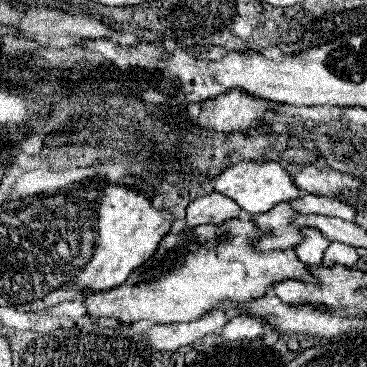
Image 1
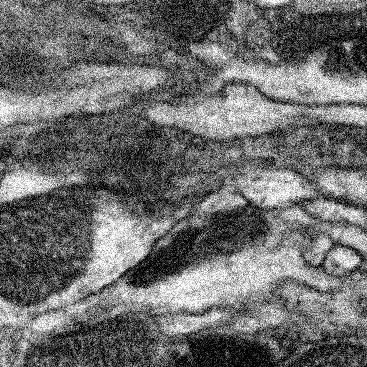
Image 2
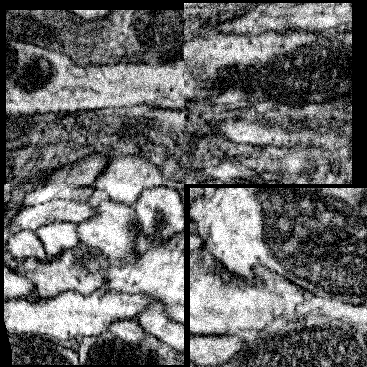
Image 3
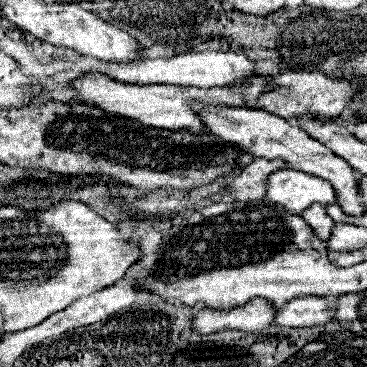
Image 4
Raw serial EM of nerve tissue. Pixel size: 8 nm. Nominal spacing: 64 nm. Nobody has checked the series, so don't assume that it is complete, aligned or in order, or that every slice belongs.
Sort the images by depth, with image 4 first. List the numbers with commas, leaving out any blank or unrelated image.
4, 2, 1, 3

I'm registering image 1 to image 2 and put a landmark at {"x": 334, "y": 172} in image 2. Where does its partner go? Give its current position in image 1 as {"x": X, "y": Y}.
{"x": 327, "y": 174}

